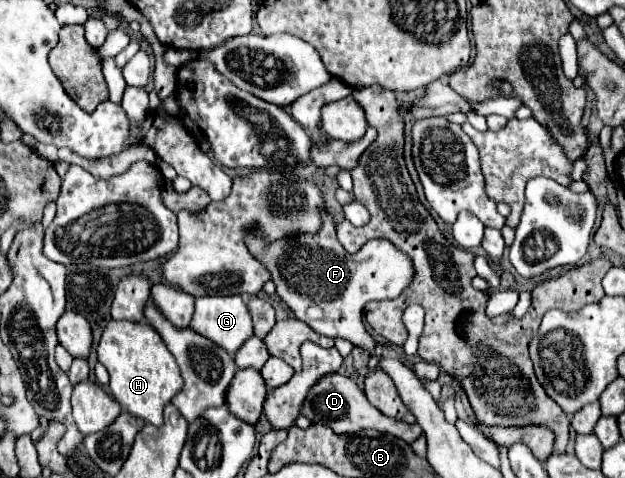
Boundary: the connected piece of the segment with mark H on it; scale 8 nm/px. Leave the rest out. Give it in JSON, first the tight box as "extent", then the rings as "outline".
{"extent":[98,319,184,427],"outline":[[[112,319],[102,333],[98,361],[110,373],[110,391],[114,399],[134,417],[160,427],[164,405],[170,403],[170,399],[182,389],[184,381],[180,377],[174,355],[168,351],[156,329],[140,321],[132,323]]]}

